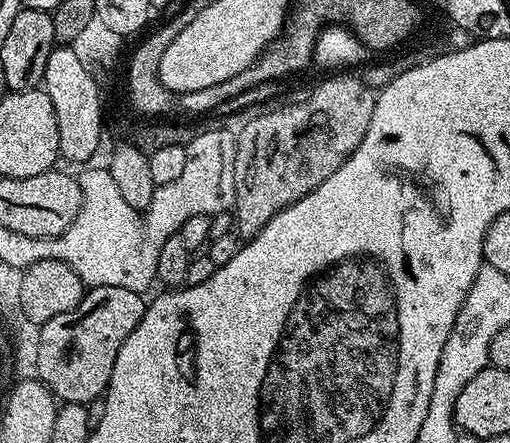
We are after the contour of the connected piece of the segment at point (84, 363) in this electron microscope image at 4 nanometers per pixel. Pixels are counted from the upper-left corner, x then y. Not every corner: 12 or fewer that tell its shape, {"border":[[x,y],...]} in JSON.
{"border":[[94,286],[40,327],[38,374],[61,403],[107,391],[144,294]]}

